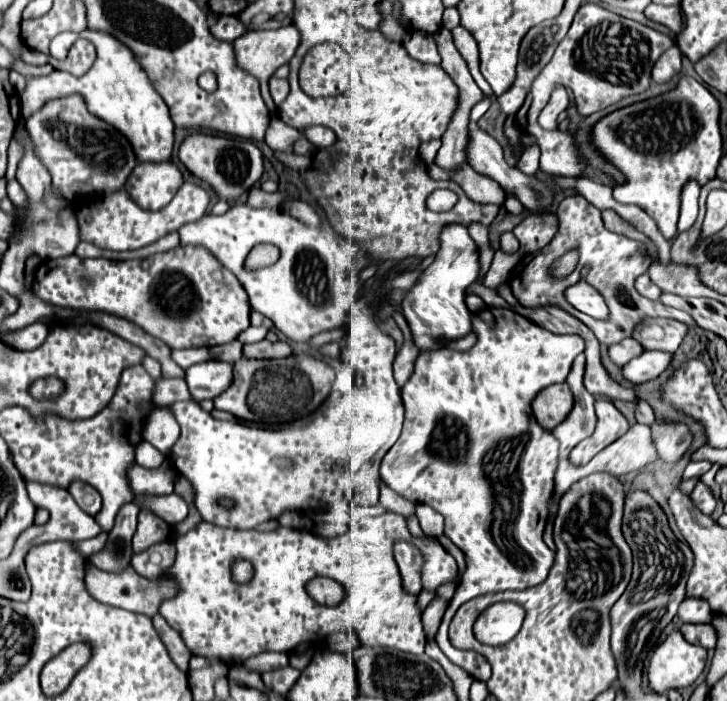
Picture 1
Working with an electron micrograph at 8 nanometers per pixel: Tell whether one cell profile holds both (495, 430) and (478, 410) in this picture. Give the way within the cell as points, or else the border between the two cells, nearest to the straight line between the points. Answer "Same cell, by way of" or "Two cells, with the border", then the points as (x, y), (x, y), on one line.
Same cell, by way of (495, 424)

